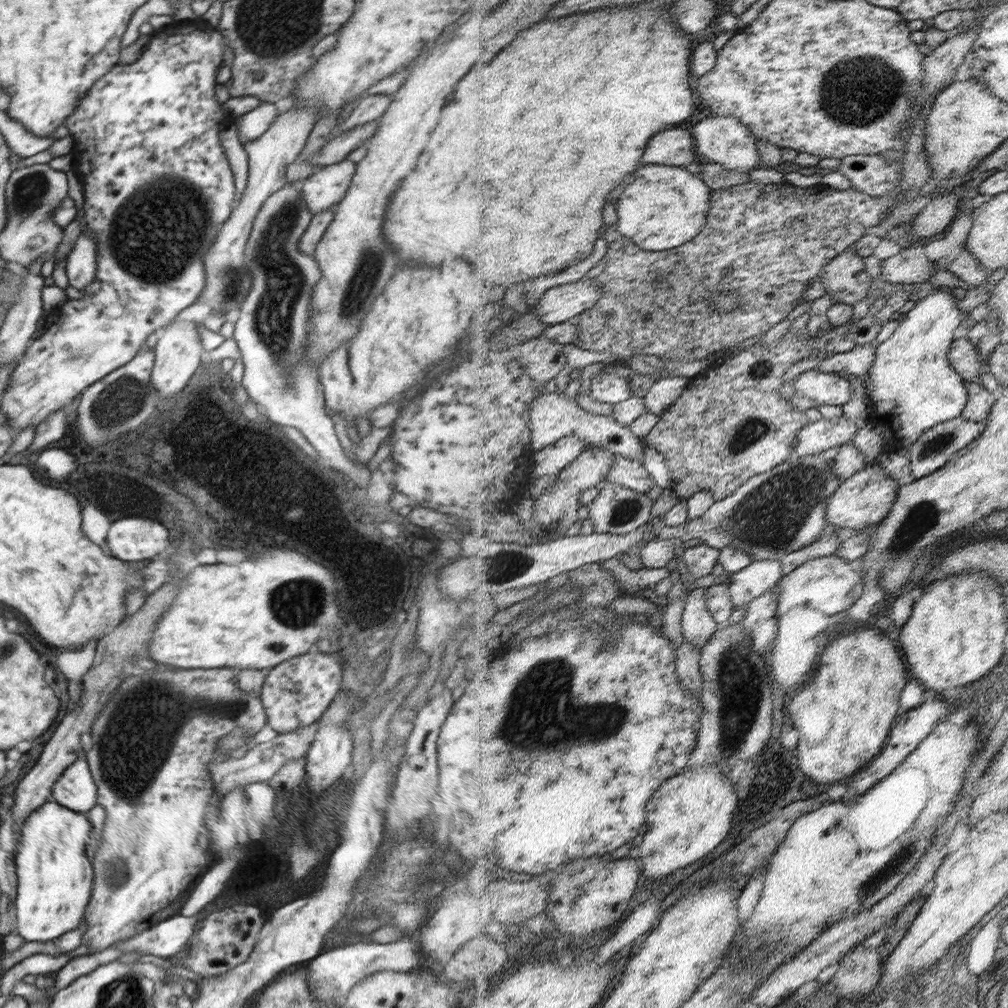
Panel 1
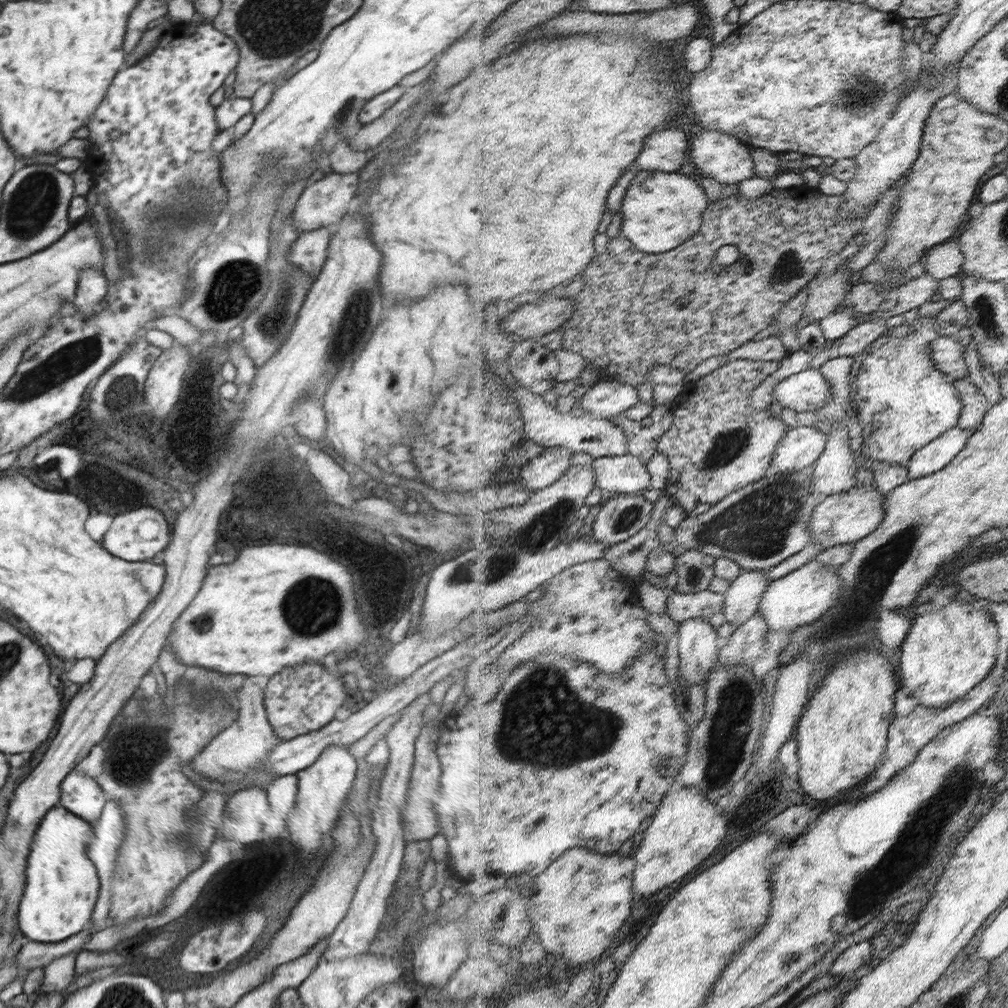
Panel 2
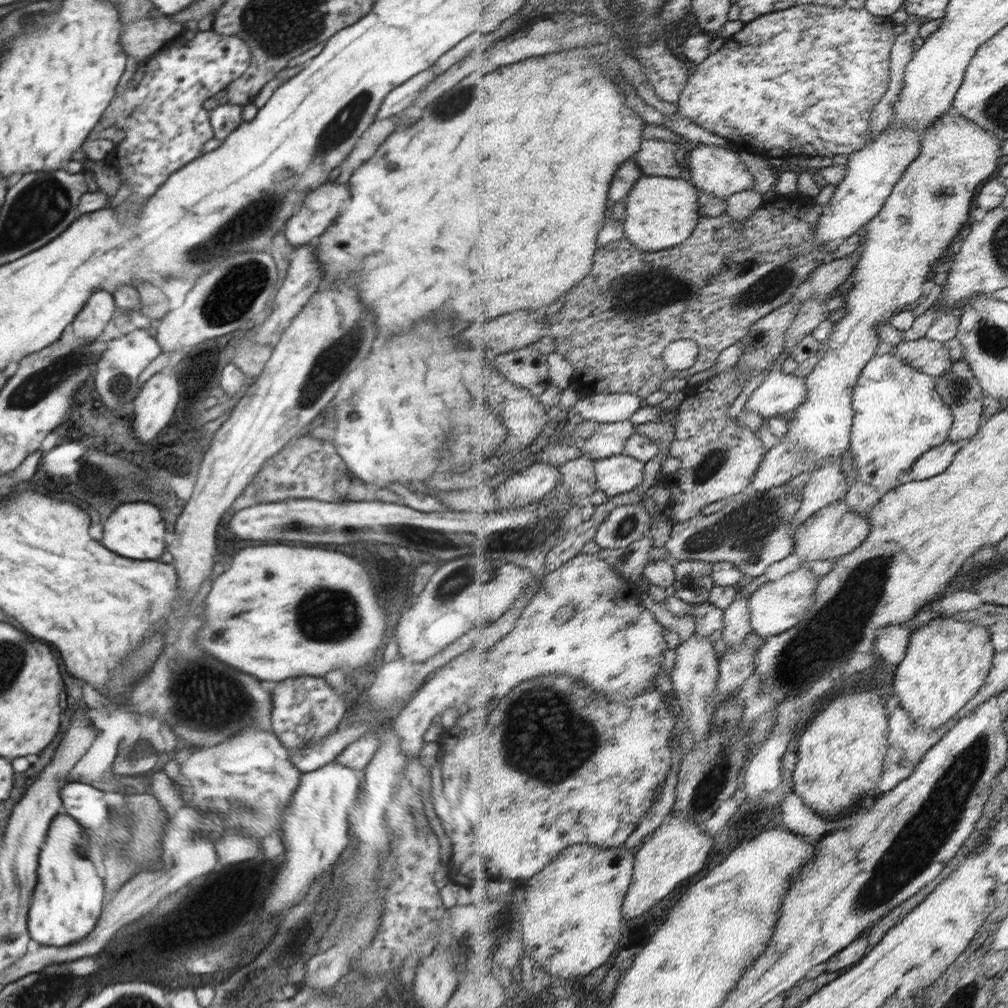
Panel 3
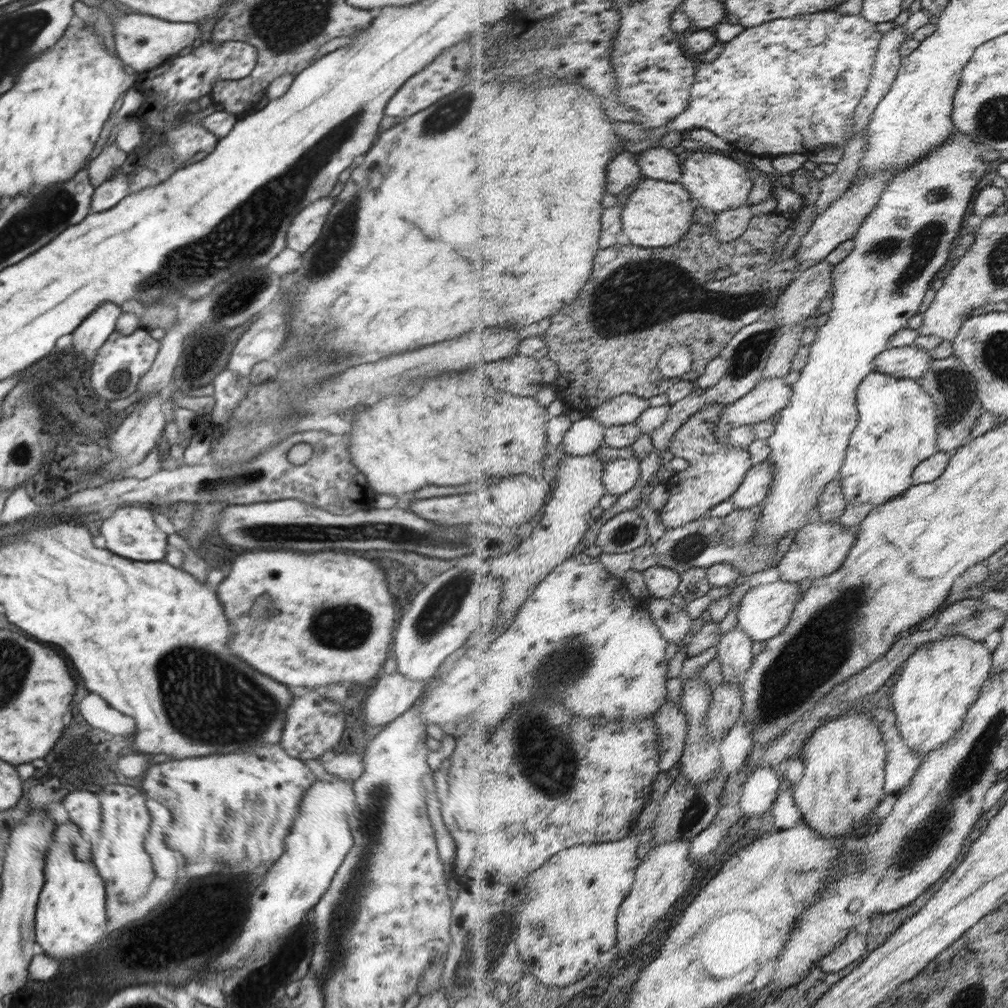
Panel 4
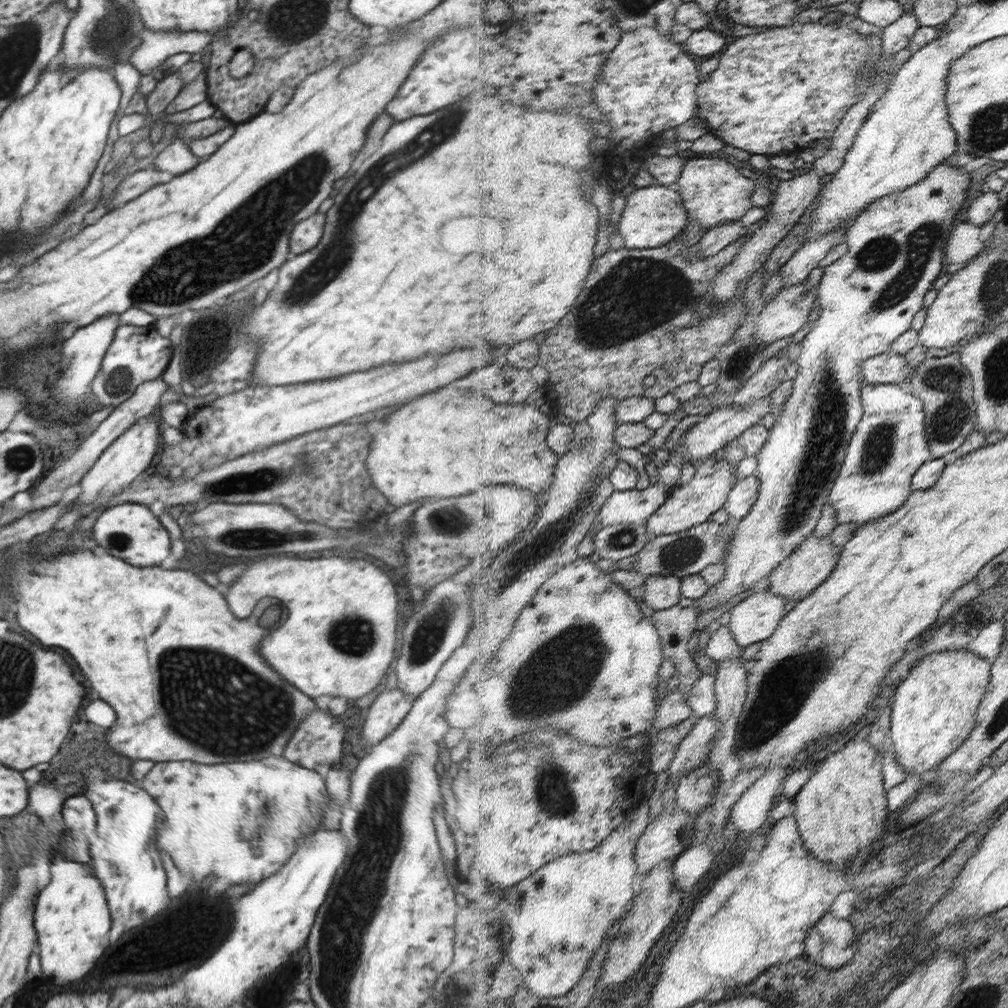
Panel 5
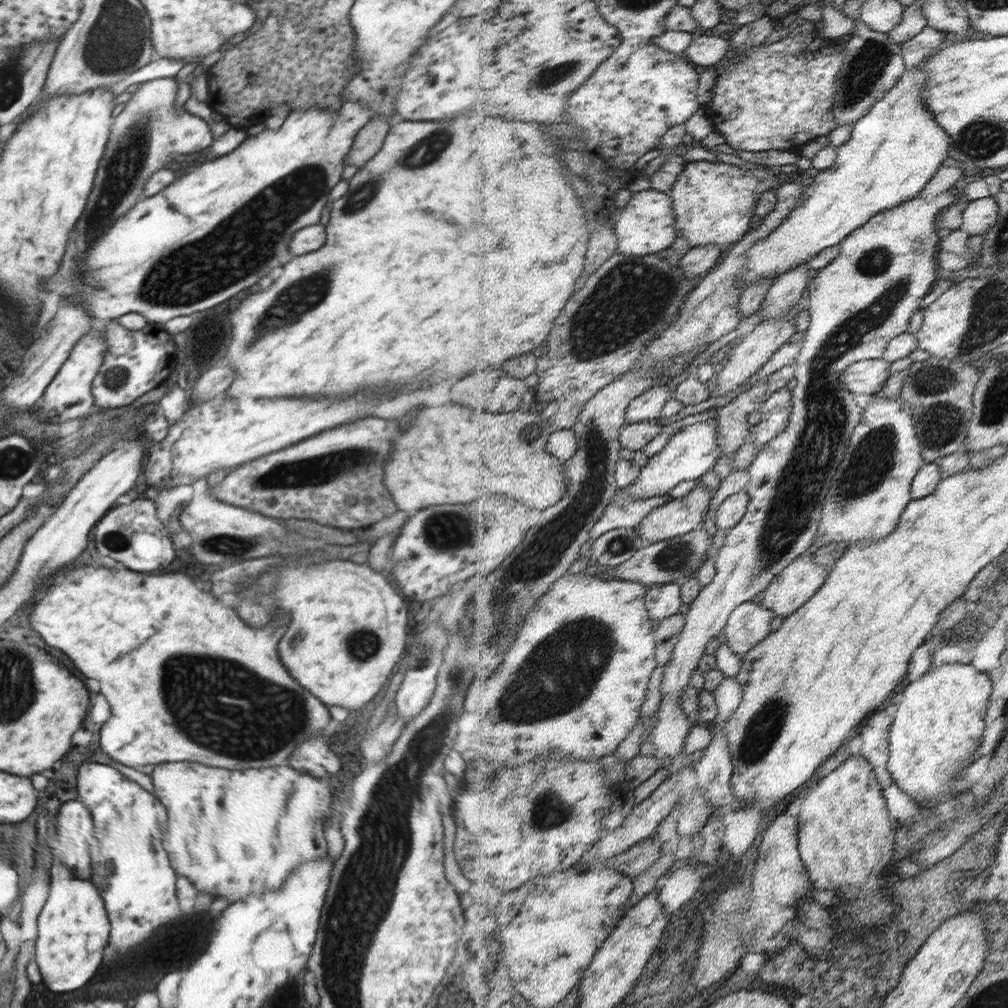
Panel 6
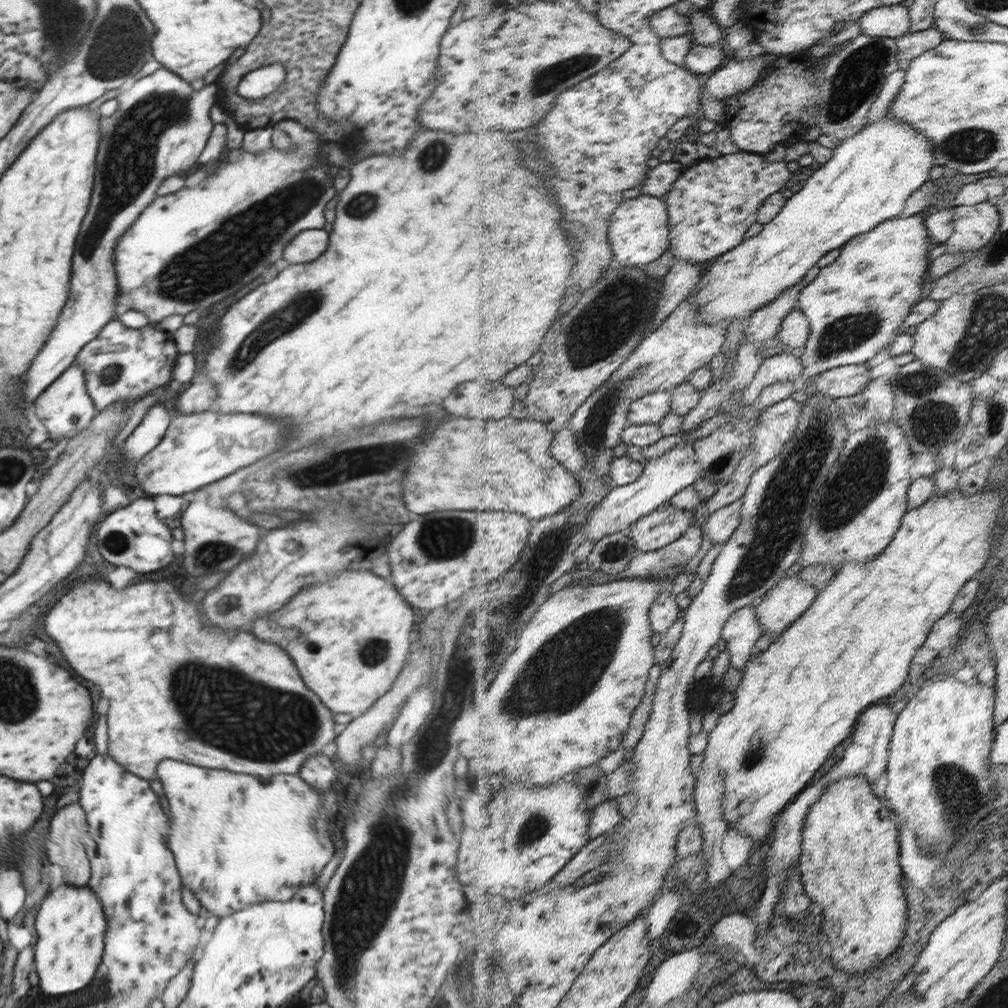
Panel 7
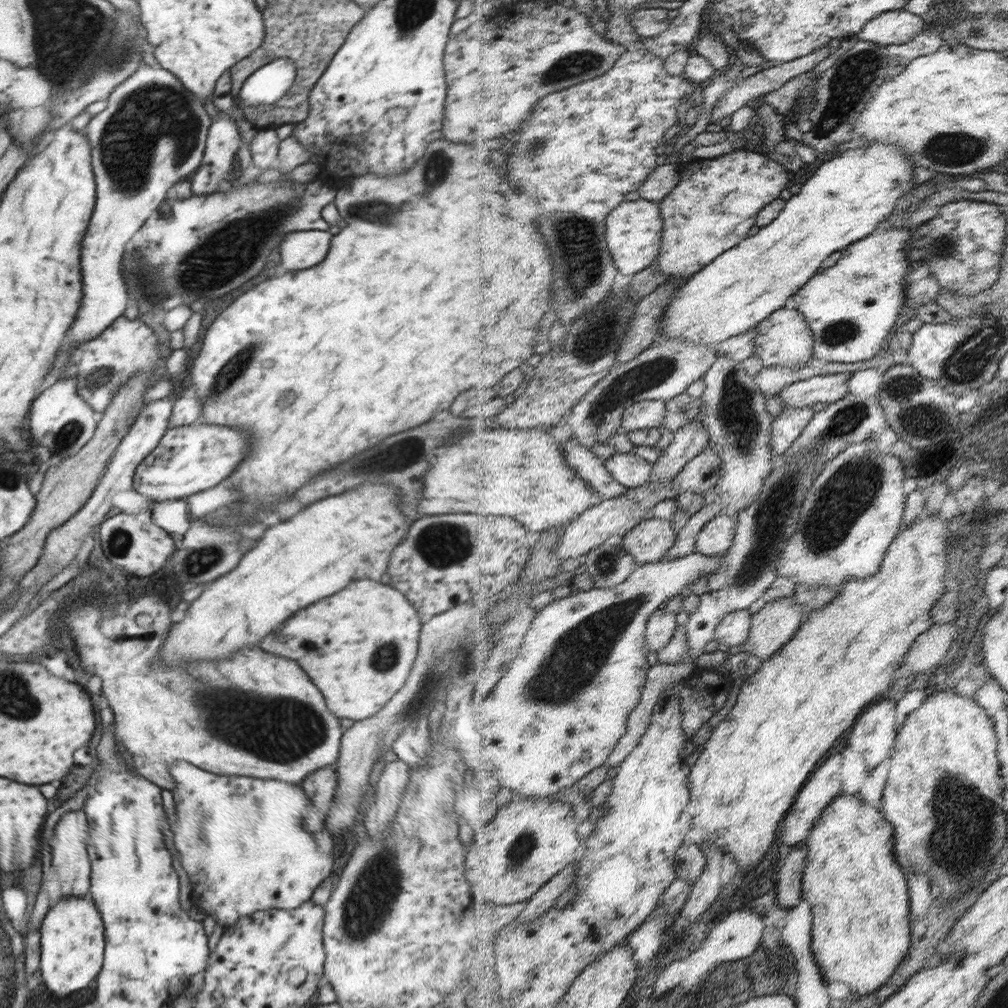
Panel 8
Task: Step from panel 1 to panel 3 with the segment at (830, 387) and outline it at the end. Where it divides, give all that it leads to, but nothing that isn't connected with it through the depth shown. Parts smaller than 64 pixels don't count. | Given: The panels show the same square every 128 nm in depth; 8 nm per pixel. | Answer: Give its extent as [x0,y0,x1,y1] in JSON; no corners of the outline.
[745,362,810,419]

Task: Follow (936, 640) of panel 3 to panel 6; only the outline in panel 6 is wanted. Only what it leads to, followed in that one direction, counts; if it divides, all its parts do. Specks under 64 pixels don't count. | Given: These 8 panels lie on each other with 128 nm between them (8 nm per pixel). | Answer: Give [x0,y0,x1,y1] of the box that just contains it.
[889,662,992,814]

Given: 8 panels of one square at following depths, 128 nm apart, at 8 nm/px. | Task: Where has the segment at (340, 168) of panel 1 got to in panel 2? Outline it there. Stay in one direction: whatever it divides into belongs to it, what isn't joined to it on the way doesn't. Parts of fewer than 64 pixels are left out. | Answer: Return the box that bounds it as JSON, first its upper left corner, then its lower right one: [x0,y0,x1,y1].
[292,171,360,232]

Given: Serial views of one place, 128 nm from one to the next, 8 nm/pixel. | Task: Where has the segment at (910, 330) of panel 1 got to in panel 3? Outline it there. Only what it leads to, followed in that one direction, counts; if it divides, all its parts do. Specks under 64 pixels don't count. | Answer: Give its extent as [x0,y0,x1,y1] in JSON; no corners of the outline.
[852,352,952,492]

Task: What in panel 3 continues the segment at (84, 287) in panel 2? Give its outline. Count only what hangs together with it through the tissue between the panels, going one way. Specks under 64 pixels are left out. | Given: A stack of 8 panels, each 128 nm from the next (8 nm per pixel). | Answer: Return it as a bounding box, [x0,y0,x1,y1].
[74,289,115,342]

